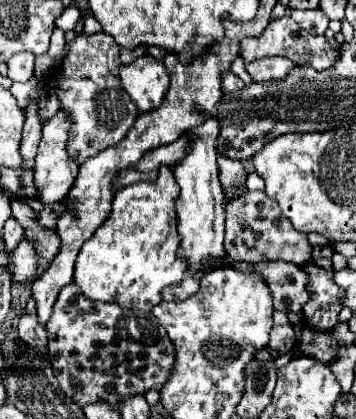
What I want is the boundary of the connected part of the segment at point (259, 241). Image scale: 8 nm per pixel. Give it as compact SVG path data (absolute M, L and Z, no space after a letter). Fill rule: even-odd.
M246 191L226 205L226 265L238 261L260 263L260 261L290 261L296 265L312 259L312 245L302 231L294 231L292 223L282 215L278 203L268 199L262 191Z

